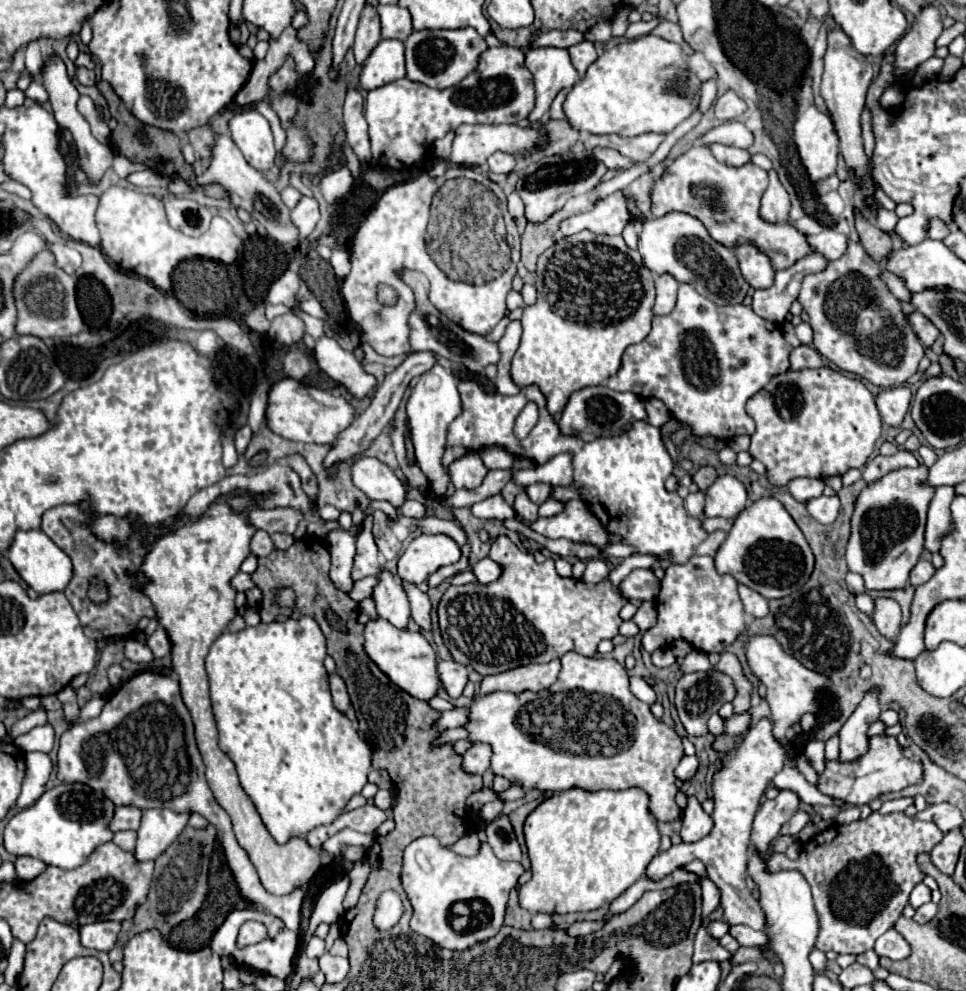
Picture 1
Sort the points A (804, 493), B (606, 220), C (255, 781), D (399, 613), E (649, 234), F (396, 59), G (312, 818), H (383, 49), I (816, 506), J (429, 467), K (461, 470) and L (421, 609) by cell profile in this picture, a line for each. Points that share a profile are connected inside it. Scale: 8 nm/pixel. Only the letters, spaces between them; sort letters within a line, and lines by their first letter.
A
B
C G
D
E
F H
I
J
K
L

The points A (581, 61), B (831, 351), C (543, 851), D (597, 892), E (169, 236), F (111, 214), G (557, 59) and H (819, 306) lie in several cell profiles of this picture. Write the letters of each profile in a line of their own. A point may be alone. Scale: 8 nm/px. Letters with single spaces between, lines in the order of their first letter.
A
B H
C D
E F
G

